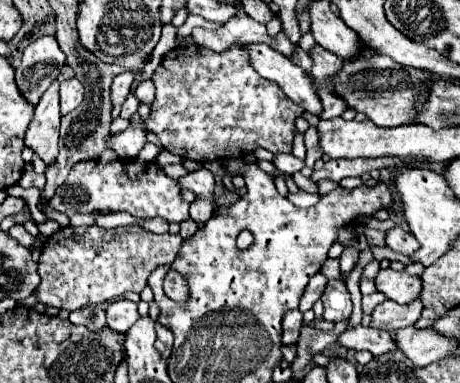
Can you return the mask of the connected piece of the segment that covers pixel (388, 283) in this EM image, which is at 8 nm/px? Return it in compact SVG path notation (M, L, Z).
M382 269L376 277L376 289L396 303L412 303L422 291L422 279L406 271Z

